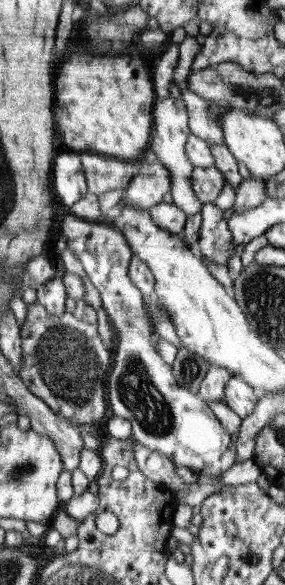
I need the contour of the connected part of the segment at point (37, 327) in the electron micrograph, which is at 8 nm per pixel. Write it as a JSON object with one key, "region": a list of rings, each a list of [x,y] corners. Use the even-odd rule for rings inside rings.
{"region":[[[67,298],[63,314],[48,314],[38,302],[27,306],[28,314],[20,323],[21,367],[17,372],[28,386],[28,390],[37,398],[48,404],[58,416],[68,420],[72,425],[98,425],[105,420],[107,398],[104,394],[104,383],[110,371],[112,352],[108,351],[97,333],[97,312],[84,300]]]}

